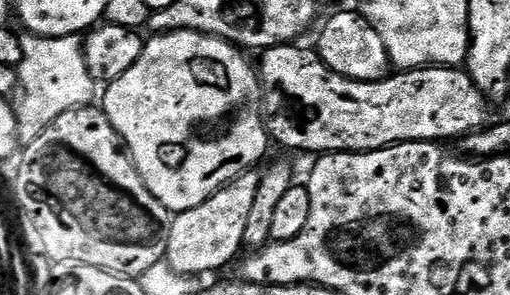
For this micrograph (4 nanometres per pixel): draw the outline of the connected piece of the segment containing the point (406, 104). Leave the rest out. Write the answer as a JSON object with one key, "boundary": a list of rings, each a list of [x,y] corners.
{"boundary":[[[291,43],[289,45],[277,45],[271,49],[265,50],[261,54],[262,62],[257,62],[256,68],[259,77],[262,79],[262,103],[264,106],[264,116],[266,118],[266,131],[270,135],[271,142],[283,145],[286,149],[303,149],[306,153],[313,155],[346,155],[349,150],[346,147],[346,141],[358,141],[354,145],[354,155],[364,155],[369,150],[366,145],[376,145],[379,149],[387,147],[396,147],[401,141],[437,141],[446,143],[449,137],[463,138],[468,133],[474,133],[478,129],[486,128],[491,120],[488,98],[479,91],[476,83],[472,83],[470,74],[462,67],[427,67],[424,69],[408,69],[405,71],[395,72],[386,78],[385,81],[359,81],[357,85],[346,85],[346,77],[337,74],[336,71],[330,70],[321,60],[313,48],[301,49],[301,44]]]}

